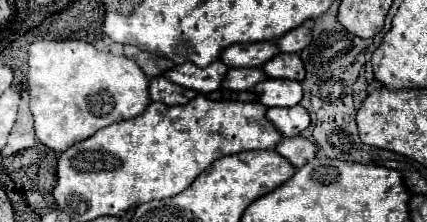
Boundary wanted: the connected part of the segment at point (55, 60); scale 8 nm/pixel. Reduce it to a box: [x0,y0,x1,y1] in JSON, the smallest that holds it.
[28,41,148,153]

